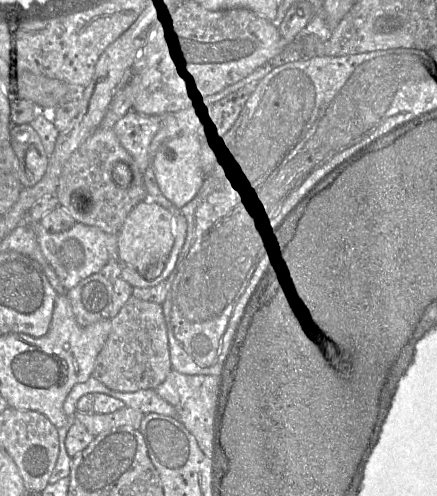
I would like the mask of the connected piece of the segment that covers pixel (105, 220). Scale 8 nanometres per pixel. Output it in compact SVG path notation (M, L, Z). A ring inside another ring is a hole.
M103 127L96 129L64 164L55 196L58 205L64 208L77 223L97 227L109 234L118 234L134 206L148 199L144 173L122 146L114 130ZM120 161L126 163L132 171L132 180L127 187L119 187L112 178L113 166Z

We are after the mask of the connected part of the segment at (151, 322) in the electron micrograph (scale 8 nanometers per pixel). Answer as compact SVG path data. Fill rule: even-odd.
M131 296L119 313L111 318L111 330L98 354L92 376L108 388L120 392L156 389L171 372L167 327L162 304L139 300Z

